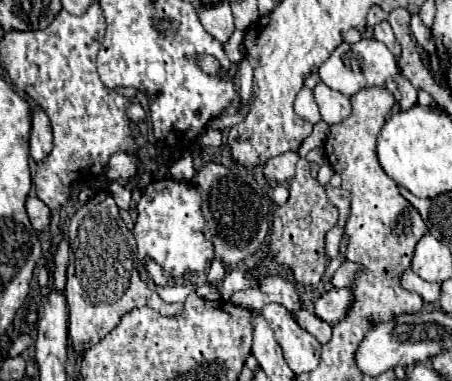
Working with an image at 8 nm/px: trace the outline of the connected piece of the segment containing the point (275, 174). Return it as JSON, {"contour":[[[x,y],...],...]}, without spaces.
{"contour":[[[285,152],[285,154],[279,154],[275,158],[269,158],[265,162],[263,173],[267,180],[271,182],[287,182],[295,175],[295,164],[297,164],[299,156],[297,152]]]}

